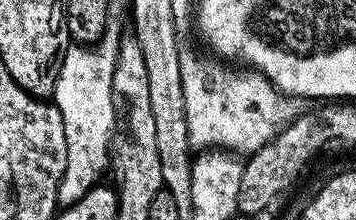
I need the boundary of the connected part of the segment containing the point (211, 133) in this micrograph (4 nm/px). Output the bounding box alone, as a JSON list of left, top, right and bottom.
[181,47,302,155]

